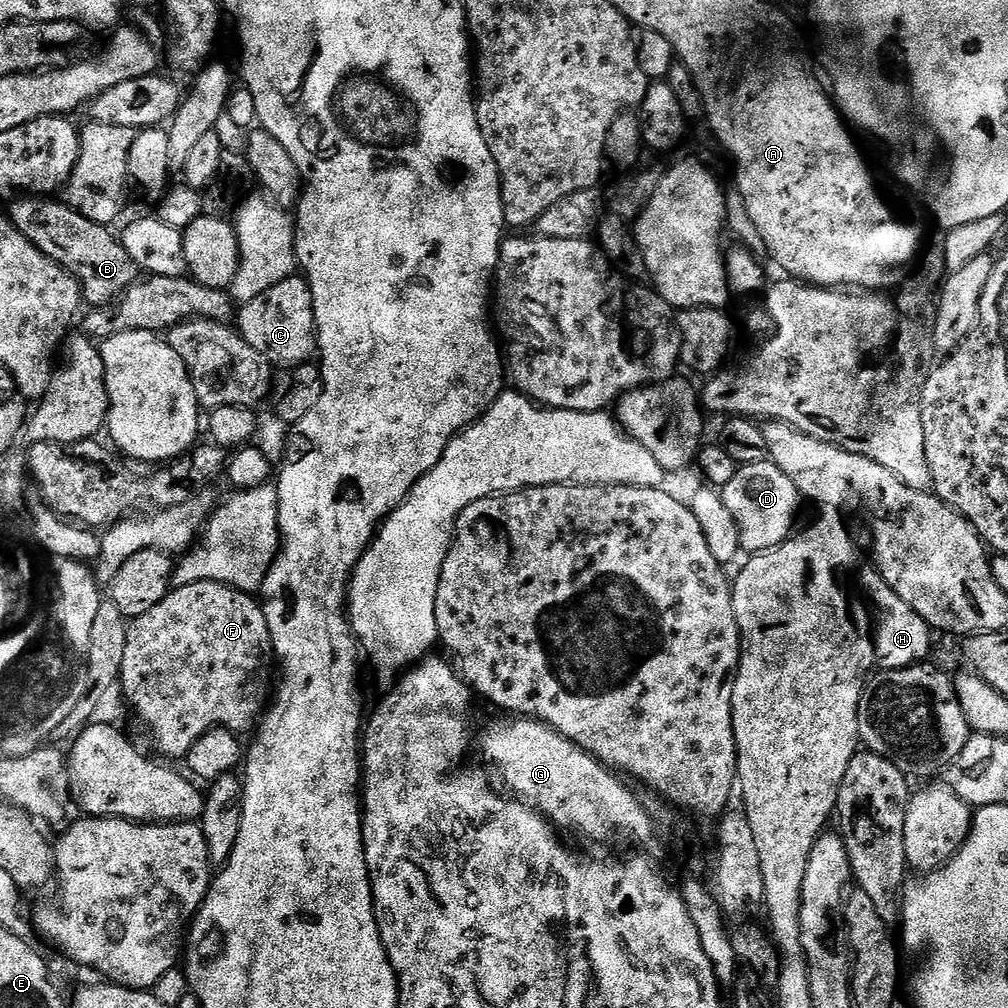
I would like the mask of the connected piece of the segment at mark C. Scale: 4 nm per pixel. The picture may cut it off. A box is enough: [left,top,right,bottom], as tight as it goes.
[234,274,317,370]

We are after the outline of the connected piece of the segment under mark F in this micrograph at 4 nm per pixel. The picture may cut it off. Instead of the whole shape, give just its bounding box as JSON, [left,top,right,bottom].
[119,581,274,757]

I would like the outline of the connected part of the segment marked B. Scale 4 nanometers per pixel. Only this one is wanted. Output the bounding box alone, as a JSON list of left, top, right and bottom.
[6,194,138,305]

